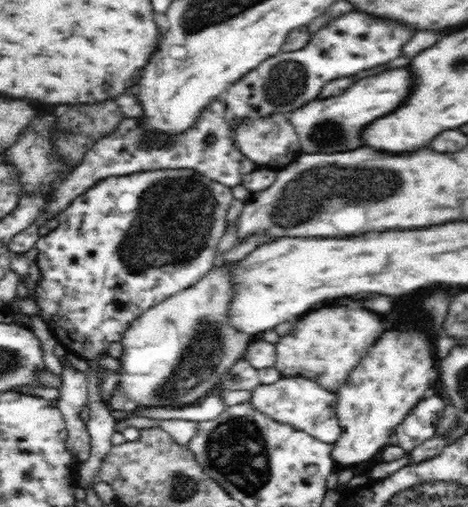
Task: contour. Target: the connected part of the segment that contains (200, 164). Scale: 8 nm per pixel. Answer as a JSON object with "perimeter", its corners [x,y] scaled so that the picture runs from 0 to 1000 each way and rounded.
{"perimeter":[[[474,189],[451,195],[412,239],[412,250],[385,260],[357,260],[335,252],[314,252],[301,233],[263,239],[244,262],[207,276],[184,296],[175,320],[156,337],[156,345],[122,369],[122,393],[105,404],[100,420],[122,422],[162,385],[177,381],[214,353],[254,343],[301,341],[333,333],[408,331],[481,365],[500,369],[515,357],[521,341],[545,335],[538,321],[506,294],[496,276],[498,223]]]}

